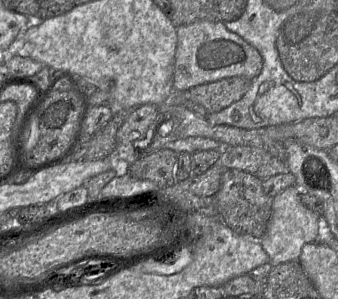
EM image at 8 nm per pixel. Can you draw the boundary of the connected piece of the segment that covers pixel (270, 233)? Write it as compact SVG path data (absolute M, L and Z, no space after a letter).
M295 185L284 189L273 198L267 229L260 240L272 267L299 259L303 246L316 240L318 219L319 216L301 202L301 193Z

